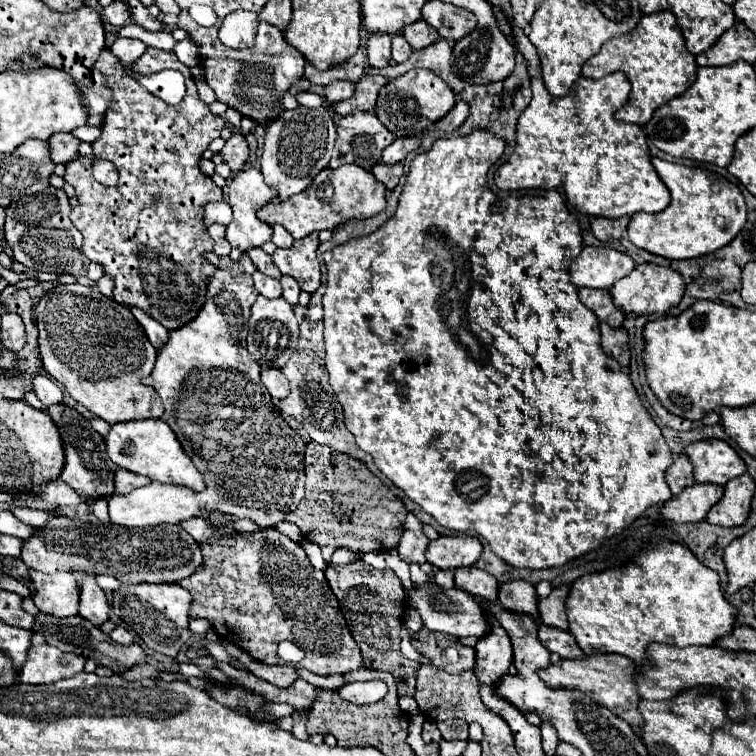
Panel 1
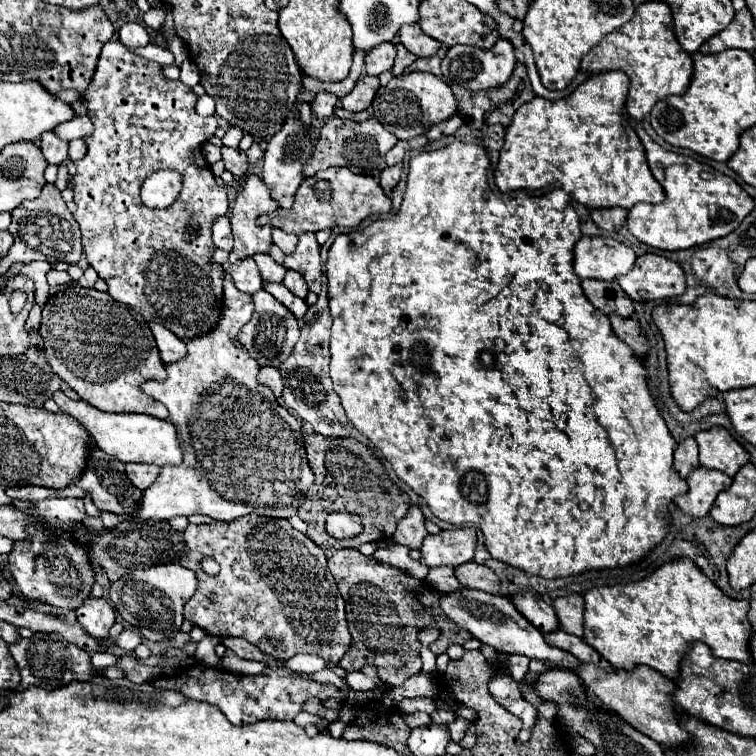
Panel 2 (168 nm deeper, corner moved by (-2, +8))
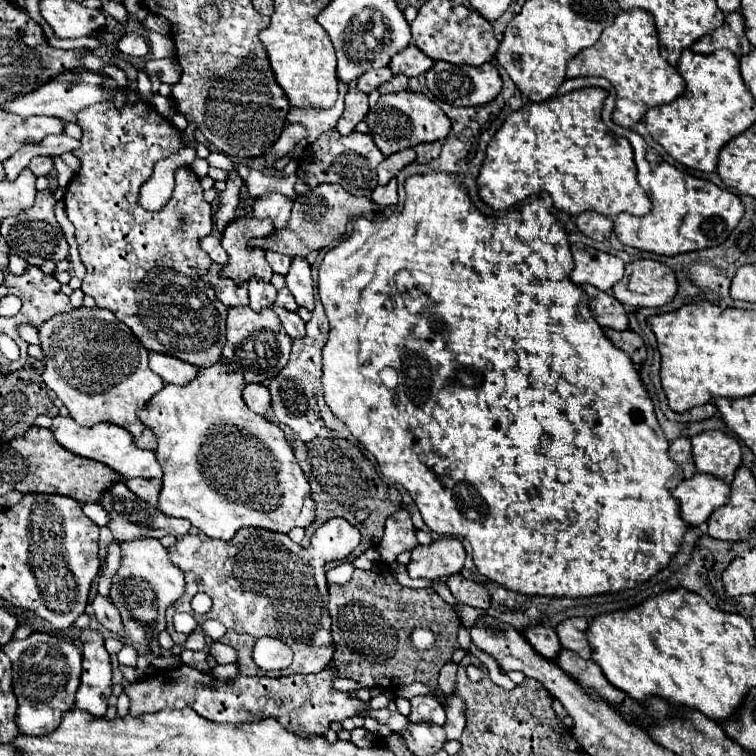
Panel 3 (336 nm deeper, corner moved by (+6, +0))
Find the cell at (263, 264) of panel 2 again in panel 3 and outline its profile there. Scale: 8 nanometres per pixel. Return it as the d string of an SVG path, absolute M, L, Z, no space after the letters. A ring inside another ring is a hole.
M251 278L249 280L249 306L255 312L261 312L263 308L273 306L277 296L277 290L271 284L265 284L259 278Z

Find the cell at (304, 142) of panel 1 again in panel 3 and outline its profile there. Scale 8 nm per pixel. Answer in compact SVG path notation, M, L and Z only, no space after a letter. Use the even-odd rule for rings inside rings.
M269 194L263 198L257 198L253 204L253 212L259 220L263 218L271 218L275 224L275 230L283 230L289 222L289 214L291 214L291 200L283 194Z

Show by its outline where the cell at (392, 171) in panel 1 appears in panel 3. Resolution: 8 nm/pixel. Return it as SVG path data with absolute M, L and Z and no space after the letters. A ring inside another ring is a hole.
M391 180L387 186L377 186L373 190L371 200L379 206L393 206L397 204L397 180Z

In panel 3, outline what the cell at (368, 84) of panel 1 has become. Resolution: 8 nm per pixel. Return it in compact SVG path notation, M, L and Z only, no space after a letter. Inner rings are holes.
M351 86L349 92L345 94L345 112L337 122L337 132L351 134L355 130L355 126L365 120L367 112L369 112L367 94L363 94L359 88Z

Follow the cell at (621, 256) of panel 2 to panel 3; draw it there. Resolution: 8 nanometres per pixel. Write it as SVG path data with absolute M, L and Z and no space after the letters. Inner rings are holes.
M573 244L571 252L575 260L571 280L577 286L593 284L599 290L609 292L623 278L625 264L617 256L605 254L585 244Z

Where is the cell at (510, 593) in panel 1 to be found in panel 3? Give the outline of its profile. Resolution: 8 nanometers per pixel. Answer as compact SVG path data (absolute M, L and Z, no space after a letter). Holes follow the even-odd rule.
M543 624L527 628L525 630L525 640L533 646L533 650L539 656L543 656L543 658L547 658L551 662L555 662L555 654L559 654L559 650L561 650L557 632L553 628L549 628L549 626L543 626Z

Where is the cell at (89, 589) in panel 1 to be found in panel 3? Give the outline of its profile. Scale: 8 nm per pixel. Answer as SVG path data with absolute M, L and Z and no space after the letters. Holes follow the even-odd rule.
M81 630L83 642L83 676L77 690L75 708L89 712L93 718L103 718L111 696L111 662L103 646L103 636L97 630Z

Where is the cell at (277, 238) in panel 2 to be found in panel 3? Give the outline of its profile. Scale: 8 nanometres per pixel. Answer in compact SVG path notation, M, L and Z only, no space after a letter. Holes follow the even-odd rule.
M267 252L265 256L267 256L267 262L271 264L271 268L273 268L275 274L281 274L281 276L287 274L287 270L289 270L289 266L291 266L291 258L289 258L289 256L275 254L275 252Z

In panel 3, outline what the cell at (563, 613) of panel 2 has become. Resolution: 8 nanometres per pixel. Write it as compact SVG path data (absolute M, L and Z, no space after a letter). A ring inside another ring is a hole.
M569 618L557 626L557 636L563 648L579 654L585 660L591 660L591 648L585 636L587 628L589 628L589 622L585 618Z

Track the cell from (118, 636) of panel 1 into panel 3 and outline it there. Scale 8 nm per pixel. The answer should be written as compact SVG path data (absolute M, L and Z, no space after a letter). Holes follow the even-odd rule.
M125 644L121 648L121 652L117 654L117 658L119 658L119 664L123 664L123 666L135 666L137 664L137 650L133 646Z

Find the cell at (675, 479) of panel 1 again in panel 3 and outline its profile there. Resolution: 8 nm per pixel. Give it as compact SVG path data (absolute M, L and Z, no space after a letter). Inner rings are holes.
M689 438L673 440L669 446L669 458L683 466L685 478L691 478L697 472L695 462L693 462L693 454L691 454L691 440Z

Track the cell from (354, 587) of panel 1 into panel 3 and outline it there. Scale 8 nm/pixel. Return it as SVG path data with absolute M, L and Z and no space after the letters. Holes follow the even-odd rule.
M355 570L353 578L339 586L339 584L329 584L329 614L331 614L331 632L333 632L333 642L335 642L335 666L339 678L351 678L361 684L361 688L383 688L383 690L395 690L401 684L411 684L411 682L421 682L431 688L431 692L437 692L439 684L439 670L443 664L447 664L453 656L453 652L459 648L457 642L457 630L459 630L459 620L455 610L433 590L433 588L423 588L423 590L413 590L401 586L391 574L385 570ZM415 628L429 628L435 634L435 644L429 650L415 650L411 648L411 632Z

